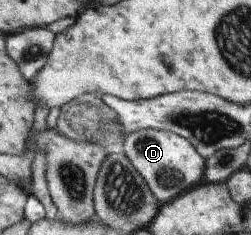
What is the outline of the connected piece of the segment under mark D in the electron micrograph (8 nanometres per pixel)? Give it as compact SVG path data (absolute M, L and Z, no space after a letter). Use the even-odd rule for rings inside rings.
M140 129L128 133L123 140L123 153L160 204L167 203L190 188L203 183L205 159L187 140L176 133L154 129Z

